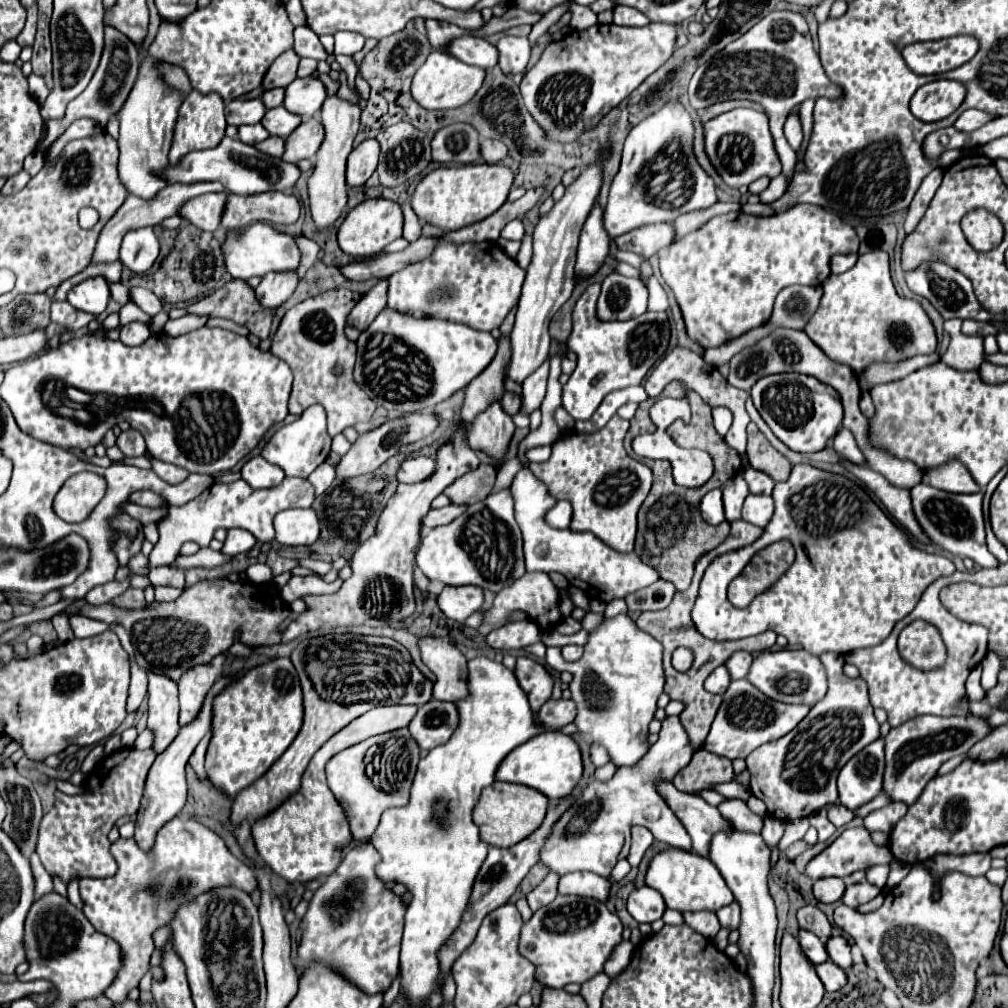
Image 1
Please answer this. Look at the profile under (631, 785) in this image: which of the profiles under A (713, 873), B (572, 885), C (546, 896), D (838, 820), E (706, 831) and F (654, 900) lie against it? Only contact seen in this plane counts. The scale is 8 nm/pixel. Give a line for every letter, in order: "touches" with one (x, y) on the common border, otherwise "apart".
A: touches (680, 848)
B: touches (586, 870)
C: touches (555, 871)
D: apart
E: touches (672, 811)
F: apart

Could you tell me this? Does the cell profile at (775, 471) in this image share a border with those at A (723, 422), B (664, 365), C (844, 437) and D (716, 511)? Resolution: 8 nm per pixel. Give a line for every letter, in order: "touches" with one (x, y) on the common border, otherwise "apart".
A: apart
B: touches (746, 439)
C: apart
D: apart

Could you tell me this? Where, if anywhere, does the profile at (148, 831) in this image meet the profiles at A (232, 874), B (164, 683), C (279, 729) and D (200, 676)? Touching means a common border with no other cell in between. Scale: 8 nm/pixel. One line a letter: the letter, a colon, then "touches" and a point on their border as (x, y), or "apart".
A: touches (154, 839)
B: touches (170, 743)
C: touches (212, 703)
D: touches (203, 702)

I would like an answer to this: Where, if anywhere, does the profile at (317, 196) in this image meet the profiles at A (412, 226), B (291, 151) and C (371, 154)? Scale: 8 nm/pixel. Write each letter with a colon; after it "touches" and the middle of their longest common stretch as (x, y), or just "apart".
A: apart
B: touches (322, 139)
C: touches (345, 168)

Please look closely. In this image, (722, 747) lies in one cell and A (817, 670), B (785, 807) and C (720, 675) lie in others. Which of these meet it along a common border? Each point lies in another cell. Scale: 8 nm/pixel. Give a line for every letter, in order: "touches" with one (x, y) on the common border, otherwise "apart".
A: touches (773, 698)
B: touches (781, 736)
C: touches (727, 688)

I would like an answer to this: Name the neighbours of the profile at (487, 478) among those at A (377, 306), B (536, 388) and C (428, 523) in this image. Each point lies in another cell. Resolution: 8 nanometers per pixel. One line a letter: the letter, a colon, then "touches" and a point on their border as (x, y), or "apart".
A: apart
B: apart
C: touches (459, 504)

